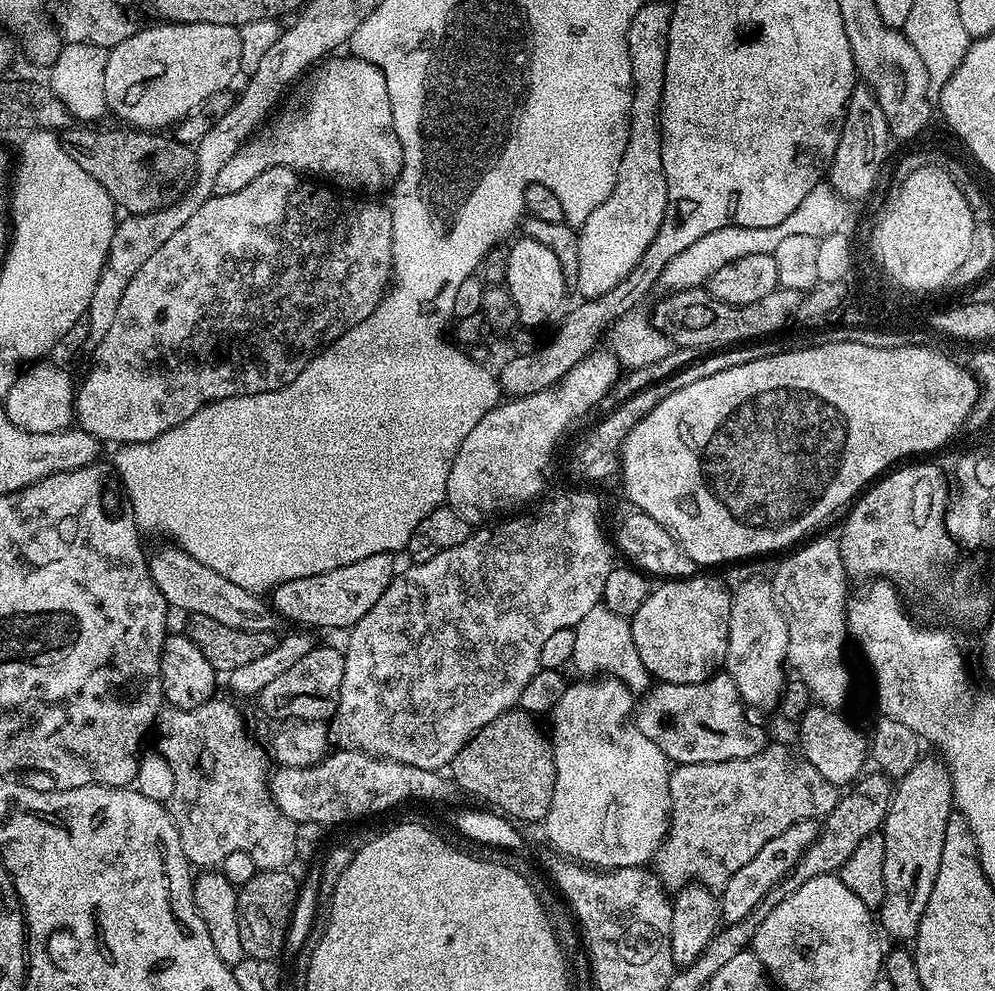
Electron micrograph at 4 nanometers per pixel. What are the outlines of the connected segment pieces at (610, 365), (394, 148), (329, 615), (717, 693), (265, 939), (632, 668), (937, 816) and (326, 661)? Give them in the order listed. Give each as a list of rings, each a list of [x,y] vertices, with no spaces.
[[[593,350],[582,358],[554,386],[529,396],[505,399],[485,414],[482,422],[462,438],[458,454],[452,463],[450,478],[446,478],[446,504],[453,508],[466,522],[473,526],[484,526],[496,512],[499,504],[508,504],[511,500],[532,500],[544,488],[548,480],[548,467],[552,464],[552,455],[556,452],[556,443],[564,436],[564,431],[579,416],[599,405],[604,397],[611,393],[616,381],[622,375],[622,369],[611,351]]]
[[[333,55],[315,65],[311,73],[312,81],[308,84],[308,97],[297,116],[288,116],[278,121],[265,136],[257,135],[240,145],[240,149],[218,173],[213,188],[215,195],[235,194],[245,186],[250,186],[258,174],[271,168],[293,168],[295,172],[331,182],[337,189],[352,194],[387,193],[395,185],[404,159],[402,142],[398,142],[398,134],[394,130],[394,110],[390,110],[390,90],[386,90],[386,78],[376,64],[362,57],[340,55]]]
[[[370,554],[370,558],[358,558],[358,562],[350,562],[346,566],[338,566],[334,570],[326,570],[322,574],[314,574],[310,578],[294,578],[282,582],[271,589],[270,603],[285,621],[293,620],[293,625],[303,626],[308,630],[316,628],[351,629],[352,625],[367,614],[370,606],[386,594],[392,577],[397,575],[398,567],[391,555]]]
[[[717,674],[697,684],[660,682],[655,686],[656,689],[653,687],[647,693],[648,709],[642,721],[644,733],[673,765],[750,758],[765,748],[763,730],[747,716],[749,713],[740,699],[738,686],[734,686],[728,675]]]
[[[260,870],[254,878],[250,878],[250,882],[239,885],[236,921],[245,957],[275,960],[281,955],[298,893],[298,880],[290,873],[288,870]]]
[[[597,606],[584,615],[582,622],[578,622],[575,629],[574,654],[570,664],[571,667],[574,666],[580,671],[581,677],[596,678],[601,676],[620,680],[636,694],[639,694],[640,691],[643,693],[649,687],[648,671],[646,666],[642,666],[642,658],[638,658],[638,650],[634,646],[634,638],[632,637],[632,625],[625,617],[614,614],[609,608]]]
[[[922,758],[910,774],[895,781],[882,825],[886,842],[886,866],[882,866],[882,874],[886,890],[878,909],[878,924],[882,932],[884,927],[883,935],[893,936],[896,942],[916,939],[926,902],[930,902],[930,890],[934,890],[934,878],[938,878],[942,842],[946,842],[946,822],[954,815],[952,778],[947,767],[936,760]]]
[[[314,647],[310,654],[306,654],[306,658],[302,658],[302,662],[296,663],[291,670],[284,671],[275,682],[270,682],[270,686],[260,691],[258,703],[261,710],[275,722],[327,721],[336,713],[343,673],[344,653],[339,647]]]

